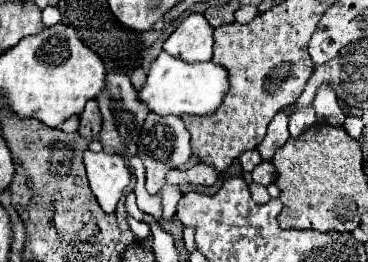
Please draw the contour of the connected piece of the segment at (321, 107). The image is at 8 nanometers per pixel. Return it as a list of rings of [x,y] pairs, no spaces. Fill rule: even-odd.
[[[322,84],[322,88],[318,88],[318,92],[316,92],[312,106],[316,108],[318,122],[328,122],[328,124],[336,124],[336,126],[344,124],[346,116],[342,112],[342,108],[338,106],[338,98],[336,98],[336,92],[332,90],[332,86]]]

